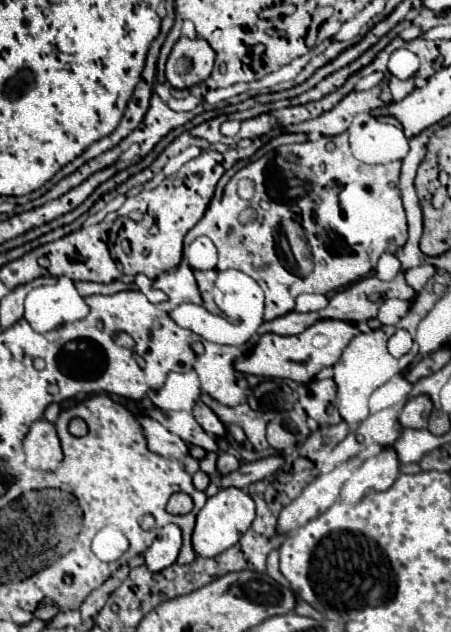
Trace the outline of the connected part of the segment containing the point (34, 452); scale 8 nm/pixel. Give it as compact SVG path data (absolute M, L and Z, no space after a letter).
M39 419L31 425L27 437L23 439L23 449L27 455L27 463L35 469L55 471L63 461L63 449L55 425L47 419Z

